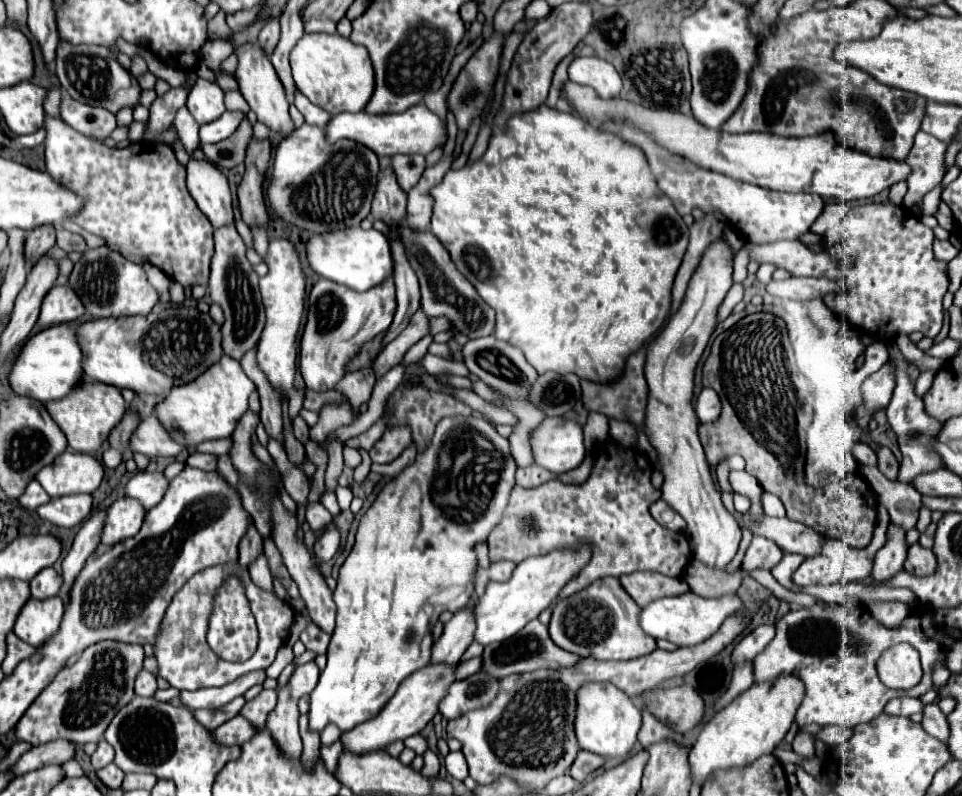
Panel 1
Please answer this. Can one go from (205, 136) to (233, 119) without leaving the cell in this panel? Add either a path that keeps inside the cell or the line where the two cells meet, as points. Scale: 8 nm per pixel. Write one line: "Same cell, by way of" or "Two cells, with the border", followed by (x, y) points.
Same cell, by way of (208, 133)

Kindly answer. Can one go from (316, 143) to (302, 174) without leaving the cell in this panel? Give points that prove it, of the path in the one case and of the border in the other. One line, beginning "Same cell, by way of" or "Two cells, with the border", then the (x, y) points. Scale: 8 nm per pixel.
Same cell, by way of (314, 159)

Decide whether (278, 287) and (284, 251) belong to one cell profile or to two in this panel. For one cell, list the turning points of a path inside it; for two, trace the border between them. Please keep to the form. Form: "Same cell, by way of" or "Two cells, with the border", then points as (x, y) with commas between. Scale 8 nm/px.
Same cell, by way of (281, 269)

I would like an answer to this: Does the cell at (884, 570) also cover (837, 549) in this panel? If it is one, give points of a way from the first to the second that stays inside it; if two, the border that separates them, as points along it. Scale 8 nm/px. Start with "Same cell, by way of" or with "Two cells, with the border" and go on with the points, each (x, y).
Two cells, with the border (872, 575), (874, 558), (876, 557), (878, 550), (886, 545), (887, 531), (891, 523)

